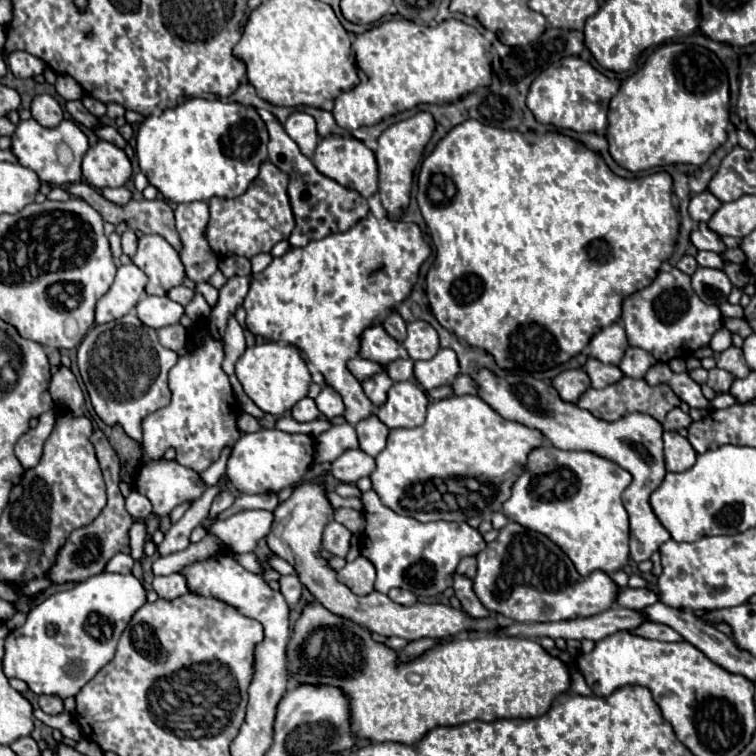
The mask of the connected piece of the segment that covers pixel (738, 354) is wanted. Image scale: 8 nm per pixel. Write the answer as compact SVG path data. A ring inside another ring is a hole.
M729 347L727 351L717 353L715 359L717 359L717 367L729 371L733 377L747 377L751 373L751 369L743 359L743 351L739 347Z

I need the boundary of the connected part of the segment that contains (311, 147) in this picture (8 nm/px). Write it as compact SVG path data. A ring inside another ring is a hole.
M295 111L293 115L289 115L289 119L285 123L285 131L299 145L303 155L313 157L319 135L315 129L315 119L311 115L307 115L303 111Z

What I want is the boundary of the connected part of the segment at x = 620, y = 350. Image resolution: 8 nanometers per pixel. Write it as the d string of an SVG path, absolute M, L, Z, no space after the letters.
M613 323L591 339L589 353L591 353L591 357L595 357L603 363L619 365L627 347L629 347L629 343L627 343L625 329L619 323Z

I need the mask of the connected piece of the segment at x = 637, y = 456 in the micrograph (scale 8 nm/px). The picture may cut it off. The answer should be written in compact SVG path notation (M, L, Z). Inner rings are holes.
M481 369L475 377L477 385L481 387L479 397L491 405L501 417L509 421L517 421L529 429L537 429L547 437L557 449L579 449L591 451L599 457L605 457L623 469L627 469L633 477L631 485L623 491L623 505L629 513L631 535L629 535L629 549L633 561L647 561L657 551L657 547L671 539L669 531L661 525L657 515L649 505L651 493L663 483L667 469L663 459L663 441L661 433L663 427L651 415L645 413L631 413L617 421L603 421L593 417L589 411L577 407L575 403L565 403L557 395L553 385L547 385L539 379L525 377L525 375L507 375L497 377L487 369Z

